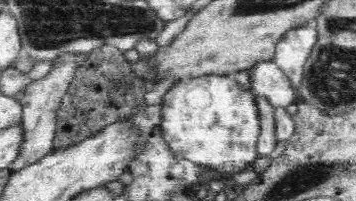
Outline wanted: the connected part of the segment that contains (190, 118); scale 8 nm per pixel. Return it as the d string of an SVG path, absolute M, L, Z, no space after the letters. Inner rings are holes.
M210 74L180 79L164 94L161 108L160 128L170 151L194 164L237 174L246 171L260 157L257 143L261 129L256 96L232 76Z

